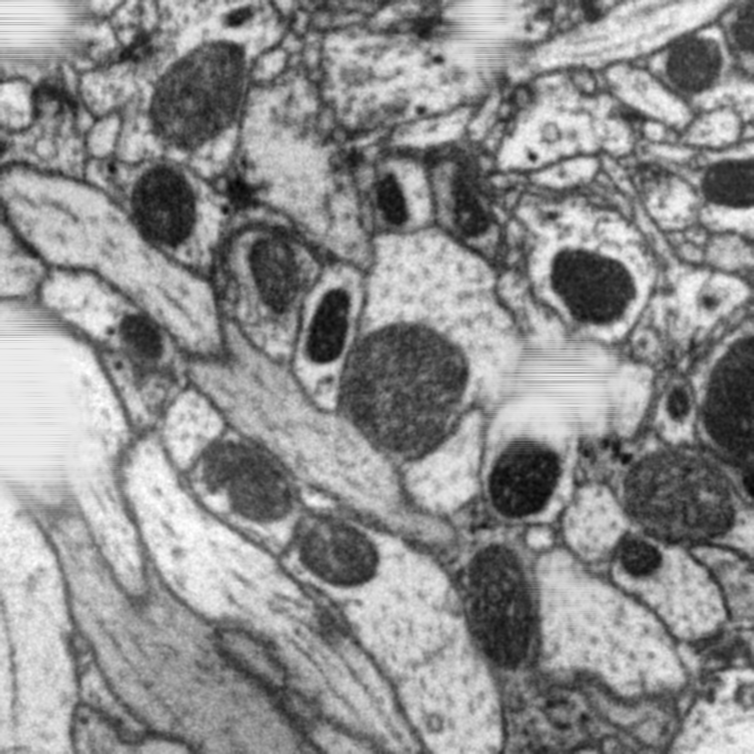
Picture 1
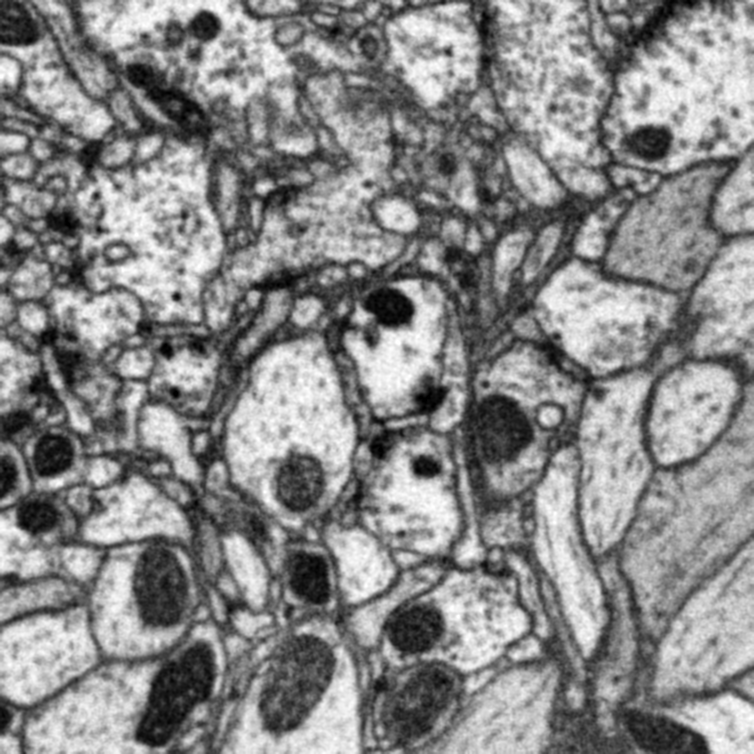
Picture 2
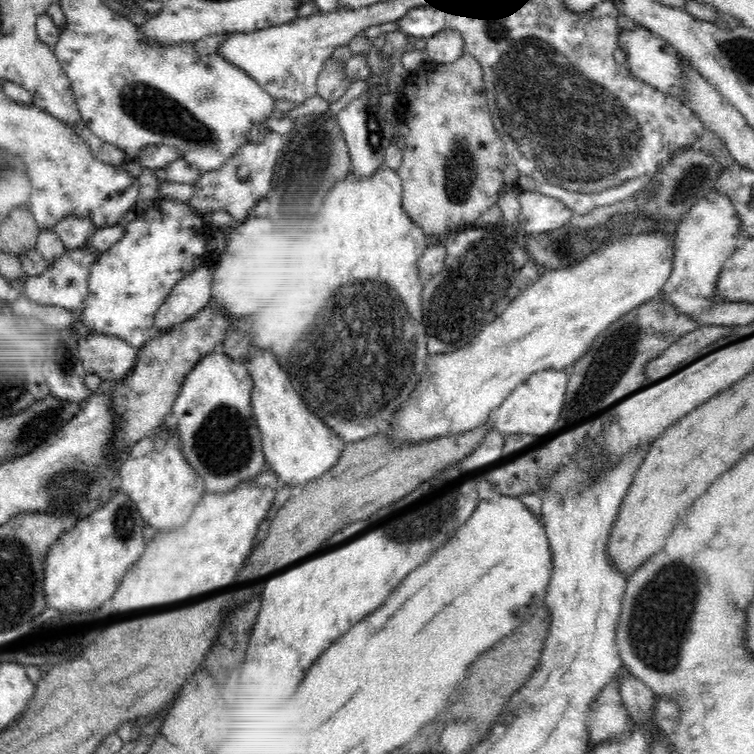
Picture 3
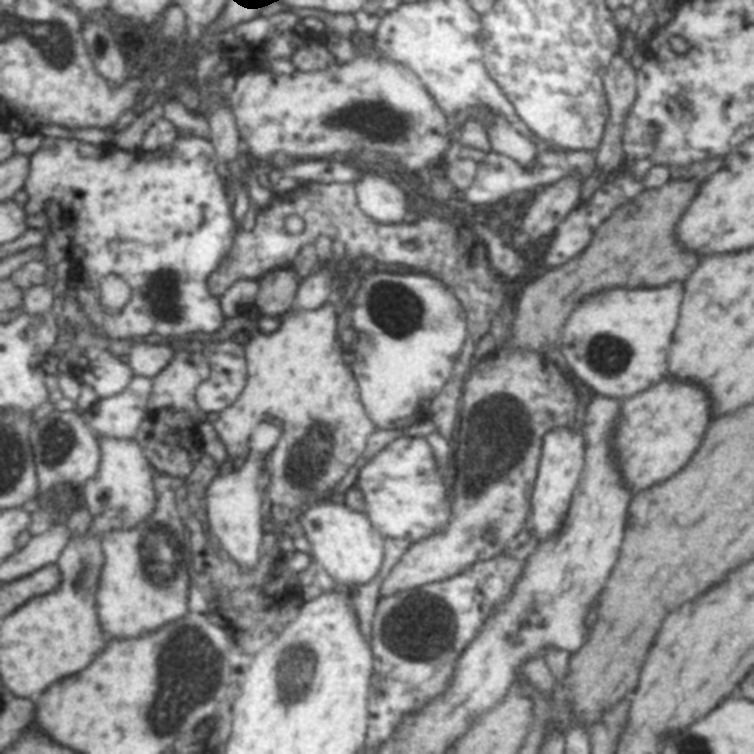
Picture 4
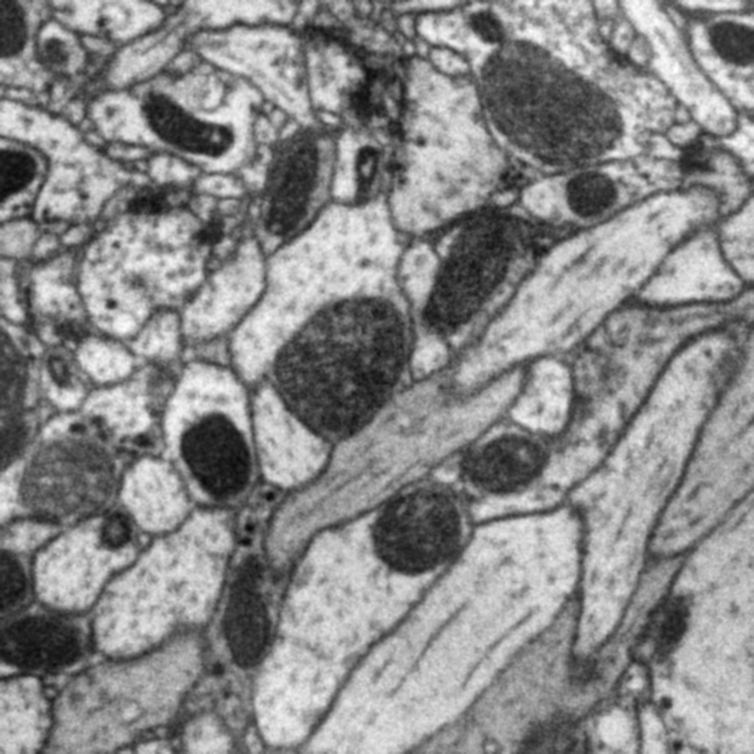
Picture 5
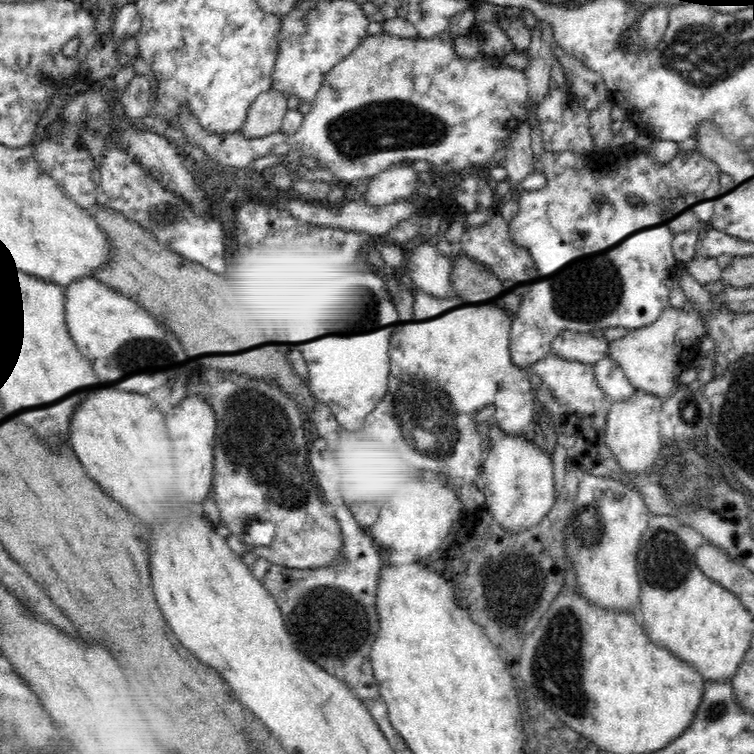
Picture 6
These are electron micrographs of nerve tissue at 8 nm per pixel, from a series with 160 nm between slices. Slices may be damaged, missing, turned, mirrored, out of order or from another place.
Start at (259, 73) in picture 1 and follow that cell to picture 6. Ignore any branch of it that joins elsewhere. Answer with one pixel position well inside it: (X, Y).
(266, 114)

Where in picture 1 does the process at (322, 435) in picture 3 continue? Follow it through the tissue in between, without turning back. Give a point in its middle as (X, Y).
(443, 481)

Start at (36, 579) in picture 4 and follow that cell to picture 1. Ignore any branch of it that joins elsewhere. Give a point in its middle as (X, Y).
(751, 599)

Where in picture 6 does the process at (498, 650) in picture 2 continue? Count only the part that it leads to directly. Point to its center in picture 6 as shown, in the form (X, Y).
(332, 613)

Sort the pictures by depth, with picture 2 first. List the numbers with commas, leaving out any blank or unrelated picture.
2, 4, 6, 1, 5, 3

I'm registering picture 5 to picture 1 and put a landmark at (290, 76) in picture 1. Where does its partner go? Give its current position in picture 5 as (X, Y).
(440, 84)

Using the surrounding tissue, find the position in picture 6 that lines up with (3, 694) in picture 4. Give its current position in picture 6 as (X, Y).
(750, 693)

